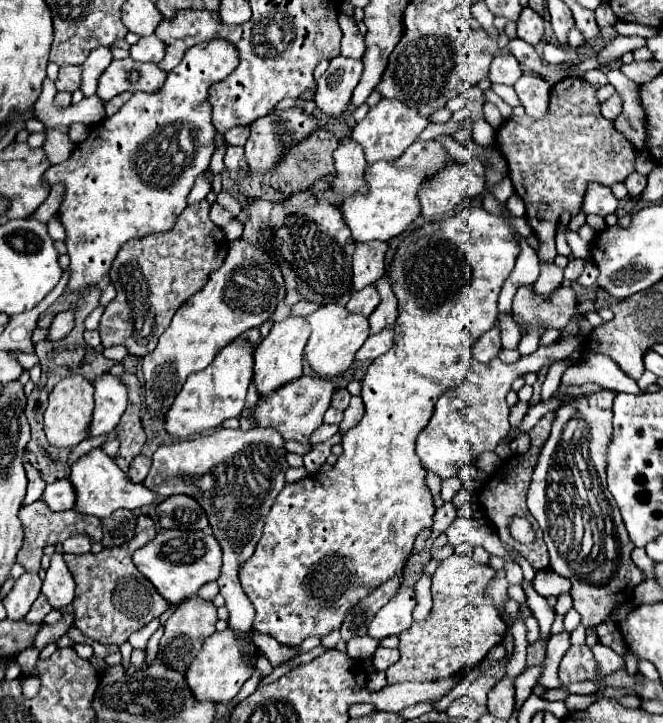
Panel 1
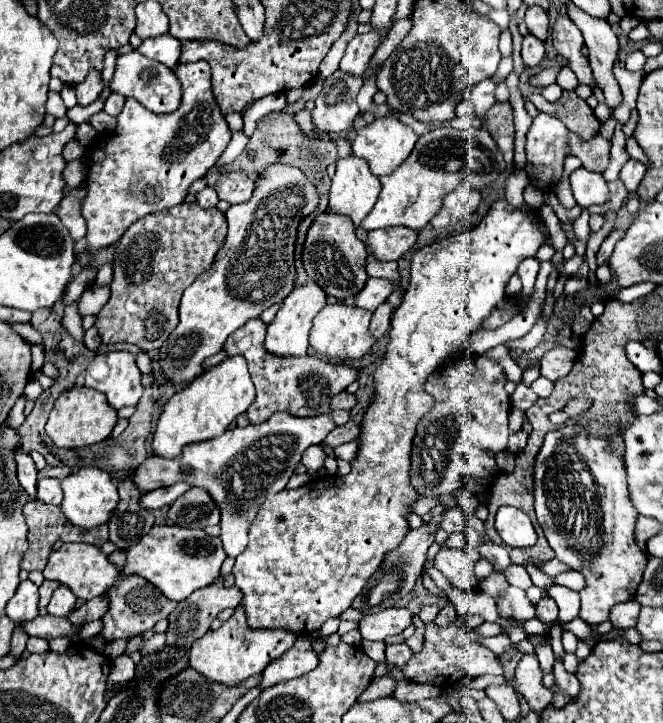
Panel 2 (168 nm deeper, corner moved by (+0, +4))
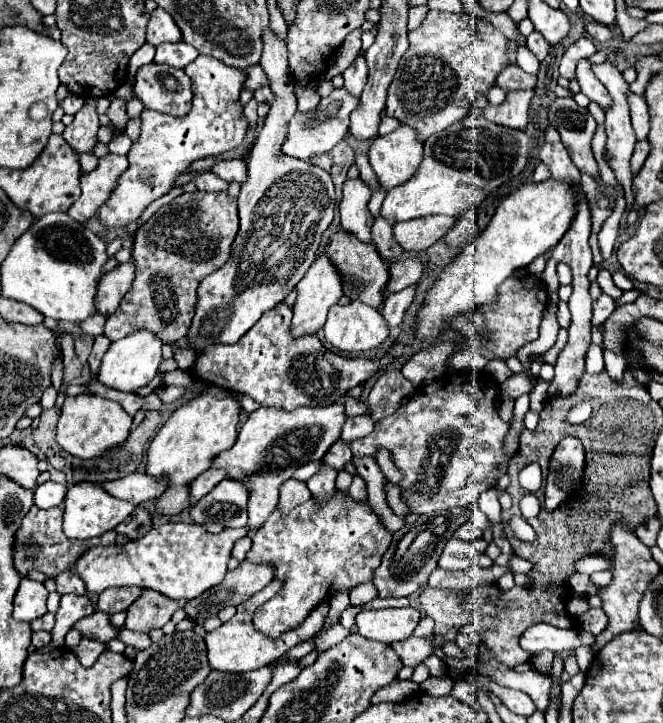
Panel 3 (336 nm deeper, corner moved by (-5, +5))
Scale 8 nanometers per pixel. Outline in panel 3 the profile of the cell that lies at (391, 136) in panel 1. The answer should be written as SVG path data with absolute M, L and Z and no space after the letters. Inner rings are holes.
M400 125L396 131L372 141L368 159L384 189L390 189L416 173L422 163L422 141L412 127Z

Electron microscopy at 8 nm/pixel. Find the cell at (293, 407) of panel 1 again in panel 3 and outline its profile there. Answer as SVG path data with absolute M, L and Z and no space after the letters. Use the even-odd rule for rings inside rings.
M280 303L276 309L264 313L256 325L242 335L234 345L212 345L196 355L192 373L210 385L234 389L250 395L262 407L278 407L292 411L296 407L324 407L340 401L348 389L376 377L392 363L384 356L380 360L346 359L328 351L316 335L292 339L290 335L292 309Z

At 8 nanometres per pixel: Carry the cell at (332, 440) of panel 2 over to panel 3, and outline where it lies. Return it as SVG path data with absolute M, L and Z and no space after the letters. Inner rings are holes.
M338 439L338 441L326 451L326 455L324 455L322 461L328 463L328 465L332 465L336 471L340 471L340 469L344 469L344 465L346 465L350 459L352 459L350 443L344 441L344 439Z

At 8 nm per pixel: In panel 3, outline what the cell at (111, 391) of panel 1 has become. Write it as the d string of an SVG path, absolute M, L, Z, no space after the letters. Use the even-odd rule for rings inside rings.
M140 329L120 341L114 341L108 347L108 351L100 363L96 381L100 381L106 387L112 387L116 391L136 393L138 389L146 387L154 379L154 375L158 373L160 361L162 361L162 341L158 341L150 331Z

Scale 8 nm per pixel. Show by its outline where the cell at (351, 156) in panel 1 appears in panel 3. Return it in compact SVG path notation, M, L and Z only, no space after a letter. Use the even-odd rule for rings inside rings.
M346 179L342 185L342 201L338 205L340 223L344 231L354 233L360 241L370 241L374 215L368 211L368 201L374 193L364 179Z

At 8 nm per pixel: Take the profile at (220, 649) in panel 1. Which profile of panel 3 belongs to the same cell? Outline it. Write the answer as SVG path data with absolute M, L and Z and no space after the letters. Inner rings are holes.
M274 579L268 587L264 587L262 591L258 591L256 595L252 595L252 599L244 601L238 605L238 611L236 615L222 623L222 627L218 627L216 631L210 631L206 633L204 641L206 641L206 647L208 647L208 663L212 669L216 671L226 671L226 673L248 673L248 671L256 671L260 667L266 667L268 663L274 663L276 659L280 659L284 653L288 653L292 647L296 647L298 643L314 637L320 627L324 625L324 617L328 613L328 603L322 603L320 607L316 607L316 611L312 611L312 615L308 615L308 619L296 627L296 629L290 629L288 633L282 633L276 641L268 639L266 635L258 633L252 625L252 615L254 611L264 603L268 601L272 595L276 595L276 591L282 587L282 583L278 579Z

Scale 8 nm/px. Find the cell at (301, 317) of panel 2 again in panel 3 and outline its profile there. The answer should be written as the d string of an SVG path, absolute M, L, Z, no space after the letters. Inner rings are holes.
M324 253L310 265L310 269L306 271L306 275L296 285L296 291L298 291L298 297L296 297L296 303L292 307L294 317L292 317L292 325L290 325L292 337L298 339L298 337L304 337L304 335L316 335L322 329L324 321L326 321L328 309L332 305L336 305L338 299L342 297L340 277L338 277L336 269L332 267L332 263L328 261L328 257Z

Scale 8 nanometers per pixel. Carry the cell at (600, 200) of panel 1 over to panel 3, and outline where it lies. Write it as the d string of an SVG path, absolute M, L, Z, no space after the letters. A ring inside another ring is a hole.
M572 97L556 99L548 109L548 121L558 129L562 141L566 143L574 165L588 173L592 179L600 177L598 163L590 151L590 141L596 131L596 121L592 113L578 107Z

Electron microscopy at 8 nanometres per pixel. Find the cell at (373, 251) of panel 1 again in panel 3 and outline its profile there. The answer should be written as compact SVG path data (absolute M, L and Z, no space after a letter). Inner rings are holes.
M436 215L436 217L424 217L424 219L410 219L396 223L392 227L396 243L404 251L420 253L426 251L430 245L434 245L438 239L446 235L446 231L454 225L454 217Z

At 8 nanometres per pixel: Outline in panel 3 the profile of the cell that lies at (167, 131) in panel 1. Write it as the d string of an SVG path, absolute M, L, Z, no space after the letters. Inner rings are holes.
M198 55L198 59L194 59L184 71L192 79L192 109L178 119L152 109L144 109L140 113L140 137L132 143L132 149L126 155L130 165L118 177L118 185L112 189L108 201L96 211L106 229L134 225L144 209L158 197L166 195L176 185L176 179L186 173L194 161L222 155L228 149L238 147L246 137L248 123L238 101L244 73L206 55Z

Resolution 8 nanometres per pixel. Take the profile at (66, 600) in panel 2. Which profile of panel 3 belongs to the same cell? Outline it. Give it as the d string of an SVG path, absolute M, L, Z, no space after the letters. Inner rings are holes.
M64 595L60 599L60 609L56 613L56 625L52 629L52 645L50 647L62 647L64 645L64 635L72 629L72 625L78 619L88 617L92 613L94 613L92 601L86 595L82 595L82 597Z

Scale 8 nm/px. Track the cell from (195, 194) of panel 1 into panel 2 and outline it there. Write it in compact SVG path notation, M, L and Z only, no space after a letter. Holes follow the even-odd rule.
M243 131L236 132L233 134L231 141L227 145L227 148L216 162L215 166L223 166L229 164L243 152L247 145L249 138Z

